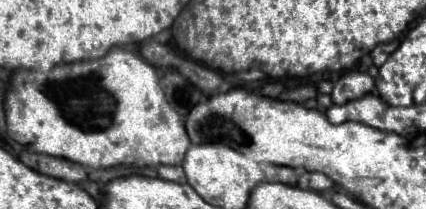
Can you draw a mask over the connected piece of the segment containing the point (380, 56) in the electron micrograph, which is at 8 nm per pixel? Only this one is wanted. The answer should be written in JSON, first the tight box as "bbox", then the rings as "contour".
{"bbox":[370,41,398,67],"contour":[[[394,41],[394,43],[384,43],[384,45],[378,45],[378,47],[370,53],[370,57],[372,57],[374,65],[376,65],[376,67],[380,67],[380,65],[388,59],[388,55],[396,49],[396,45],[398,45],[396,41]]]}

